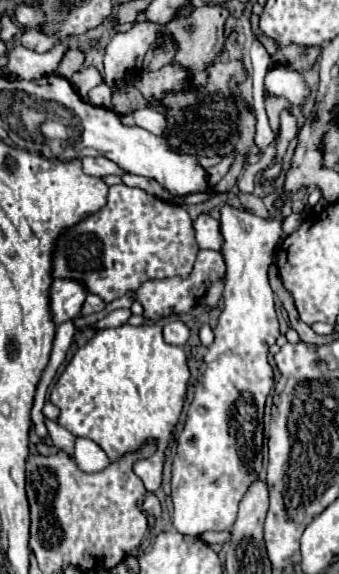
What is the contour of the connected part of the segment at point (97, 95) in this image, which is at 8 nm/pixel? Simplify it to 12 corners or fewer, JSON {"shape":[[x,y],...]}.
{"shape":[[99,84],[87,94],[89,102],[99,108],[111,108],[113,92]]}

